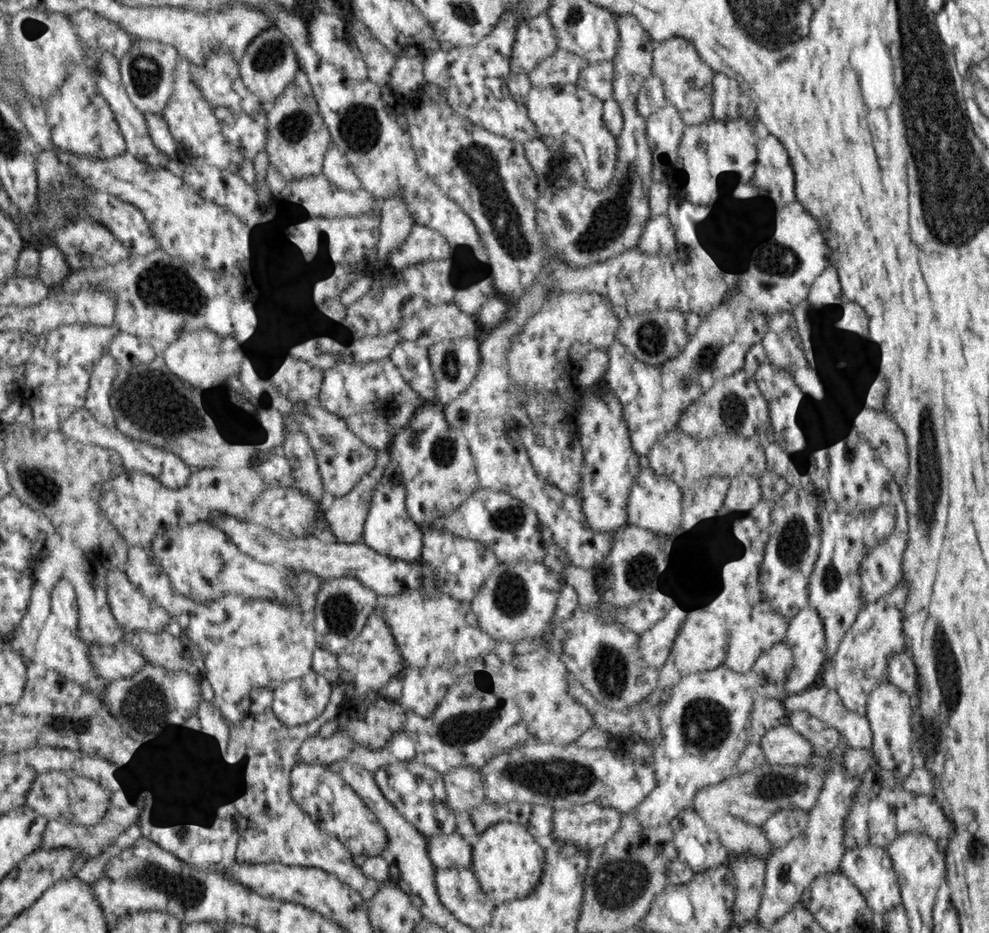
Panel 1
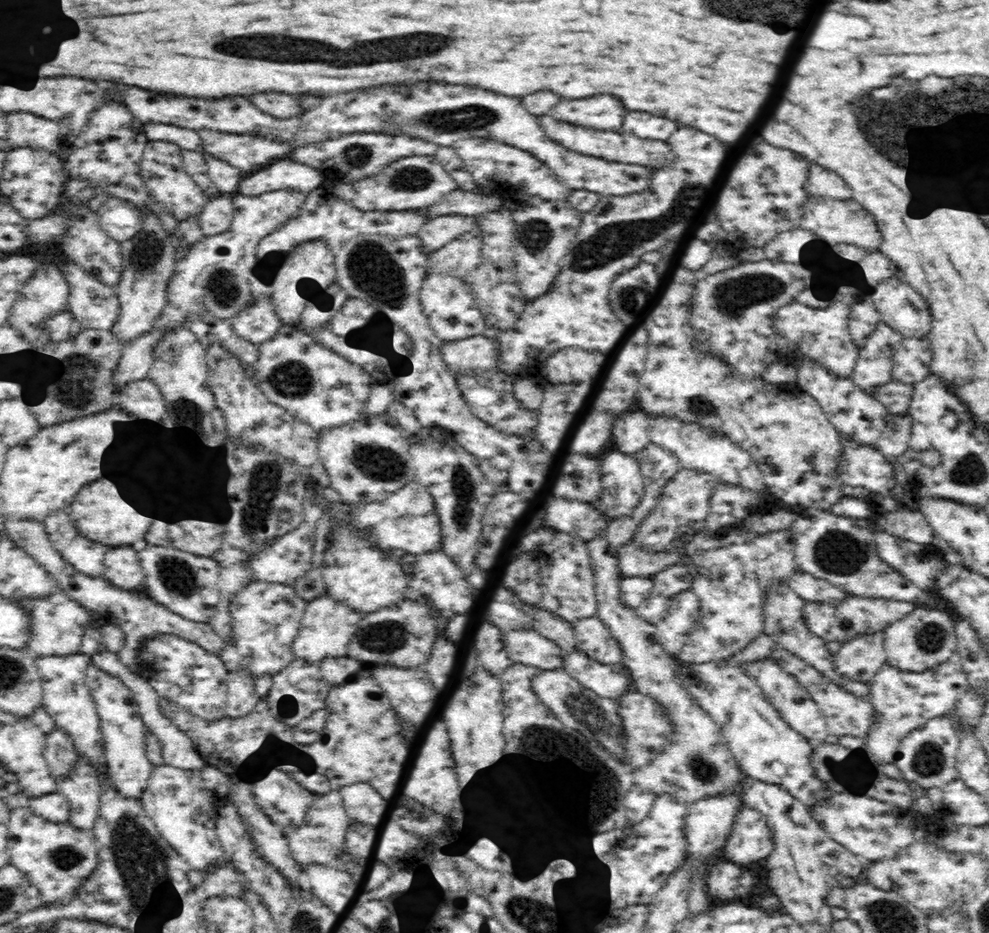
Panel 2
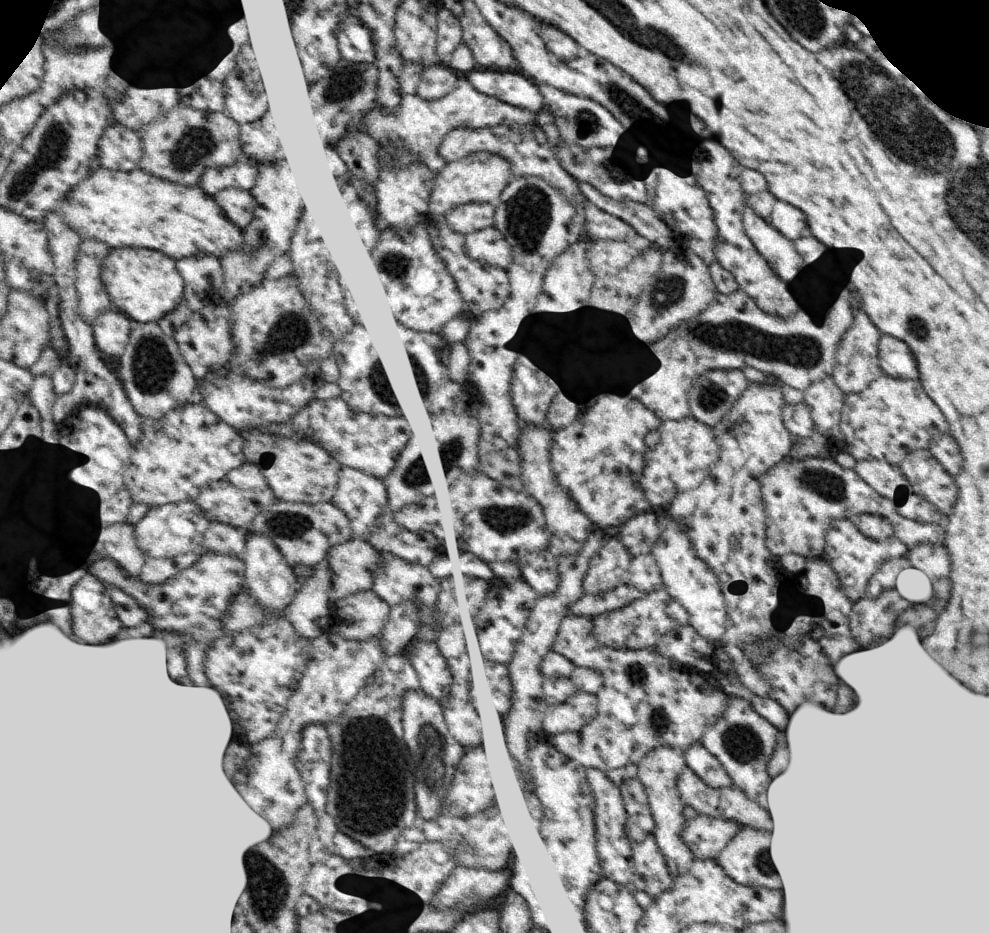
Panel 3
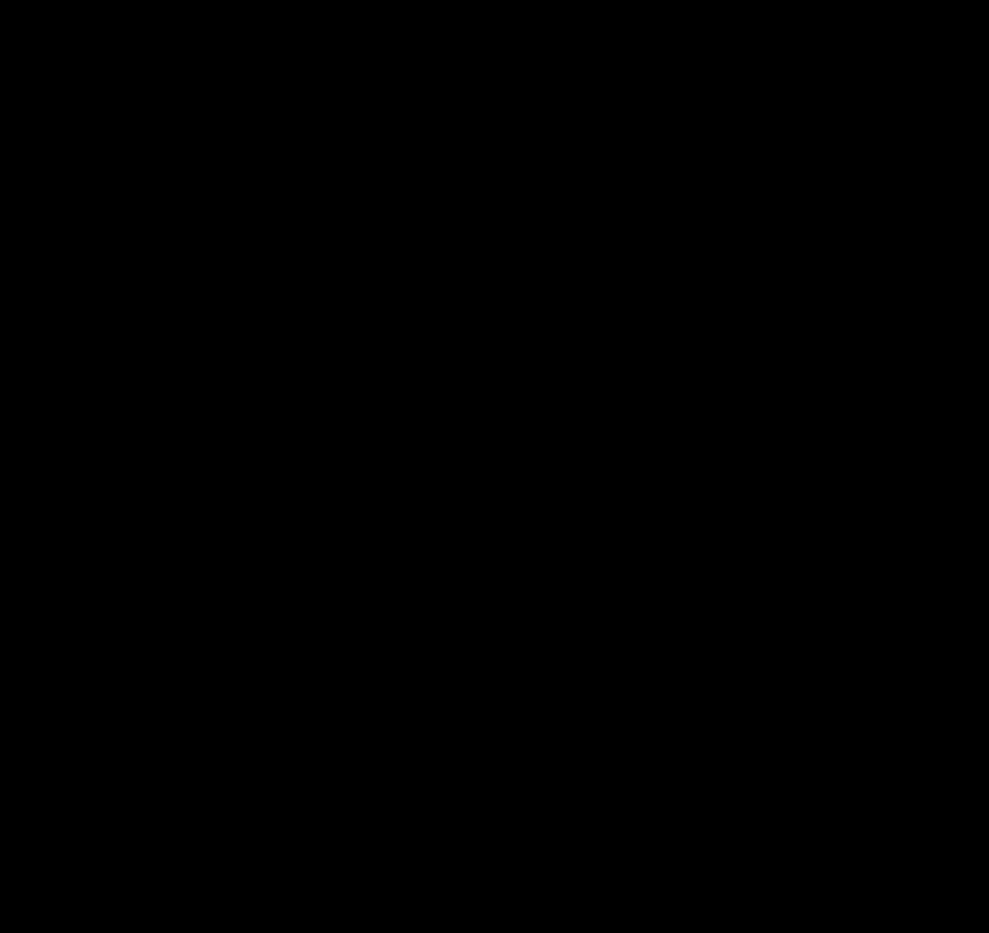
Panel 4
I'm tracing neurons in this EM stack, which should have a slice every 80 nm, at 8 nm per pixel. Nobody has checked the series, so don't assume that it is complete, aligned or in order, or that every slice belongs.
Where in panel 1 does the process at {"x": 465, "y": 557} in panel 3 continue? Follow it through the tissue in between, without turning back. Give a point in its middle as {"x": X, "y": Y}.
{"x": 344, "y": 514}

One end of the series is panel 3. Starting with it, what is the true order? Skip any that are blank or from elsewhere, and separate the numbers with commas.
3, 2, 1

